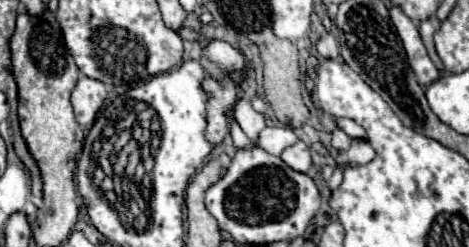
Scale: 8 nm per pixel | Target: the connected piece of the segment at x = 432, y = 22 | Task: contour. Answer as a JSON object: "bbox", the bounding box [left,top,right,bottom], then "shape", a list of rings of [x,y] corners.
{"bbox":[418,18,444,70],"shape":[[[428,18],[428,20],[422,20],[422,22],[420,22],[418,30],[420,30],[422,42],[424,42],[426,50],[428,50],[428,56],[432,58],[432,62],[436,64],[436,68],[438,68],[438,70],[444,70],[442,60],[438,58],[438,54],[436,54],[436,50],[434,50],[434,42],[432,42],[432,36],[434,36],[434,32],[438,30],[438,26],[440,26],[440,22],[438,22],[436,18]]]}

